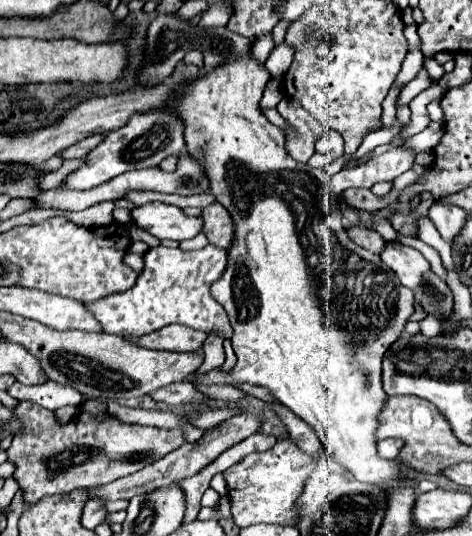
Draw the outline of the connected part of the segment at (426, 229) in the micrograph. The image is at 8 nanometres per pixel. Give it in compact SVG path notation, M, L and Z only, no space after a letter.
M427 217L418 218L417 224L419 233L418 238L440 253L443 266L447 270L455 271L451 246L442 240L430 219Z

